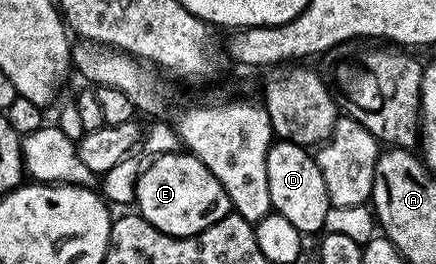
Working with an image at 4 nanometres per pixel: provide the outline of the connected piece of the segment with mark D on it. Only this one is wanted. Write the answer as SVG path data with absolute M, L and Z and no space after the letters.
M275 141L267 154L265 173L269 177L269 197L274 214L285 217L285 221L292 223L304 236L310 237L314 231L322 232L326 213L332 206L316 156L306 146Z

